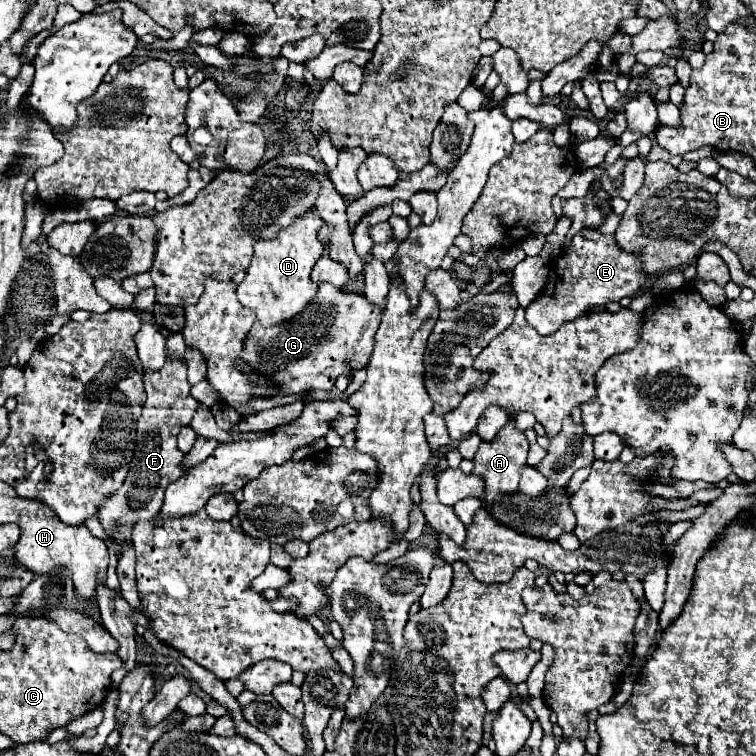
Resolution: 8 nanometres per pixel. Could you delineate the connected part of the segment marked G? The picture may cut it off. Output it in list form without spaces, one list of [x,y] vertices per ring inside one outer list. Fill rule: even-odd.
[[[318,286],[316,298],[304,312],[296,314],[292,322],[280,326],[260,326],[256,322],[244,338],[244,360],[252,372],[264,376],[278,388],[280,396],[306,392],[312,388],[332,390],[338,376],[346,376],[348,368],[354,372],[366,368],[374,348],[374,334],[380,326],[382,310],[372,306],[362,292],[344,290],[336,286]]]

